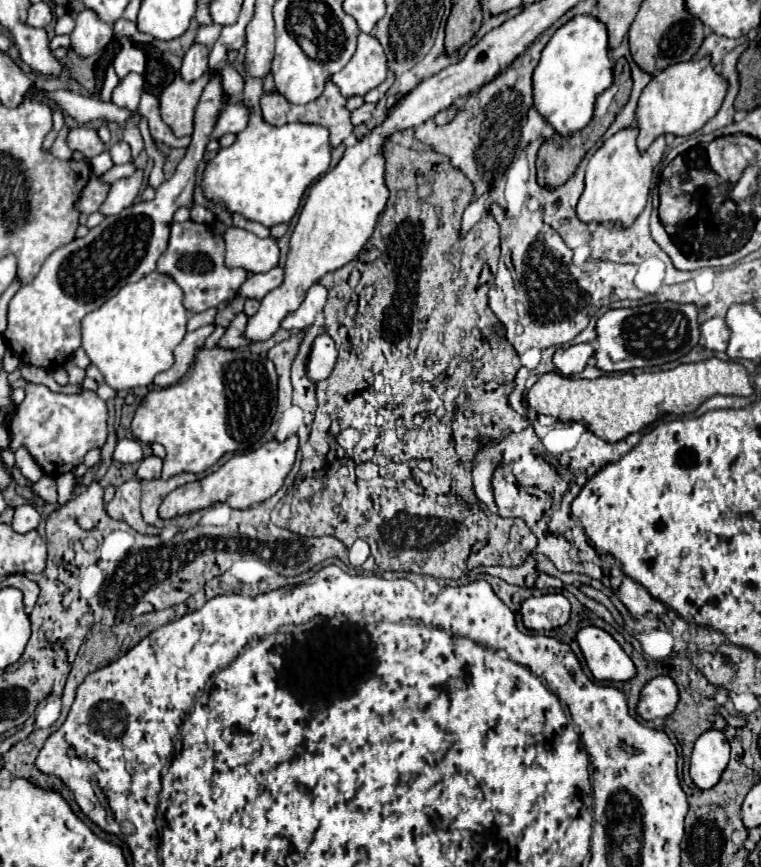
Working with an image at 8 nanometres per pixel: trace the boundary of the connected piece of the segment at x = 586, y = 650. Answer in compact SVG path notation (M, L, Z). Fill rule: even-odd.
M582 627L576 635L586 665L598 681L628 681L636 675L632 659L618 641L600 627Z

